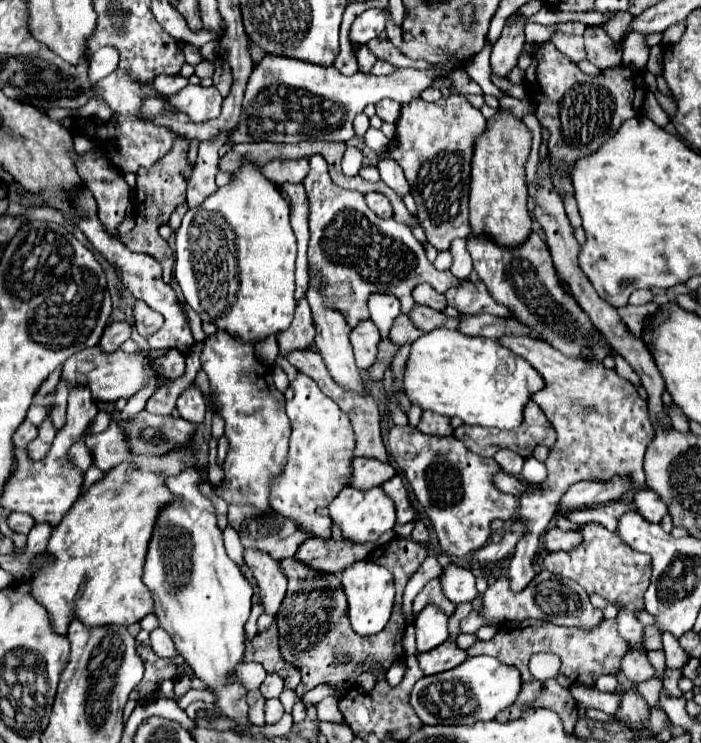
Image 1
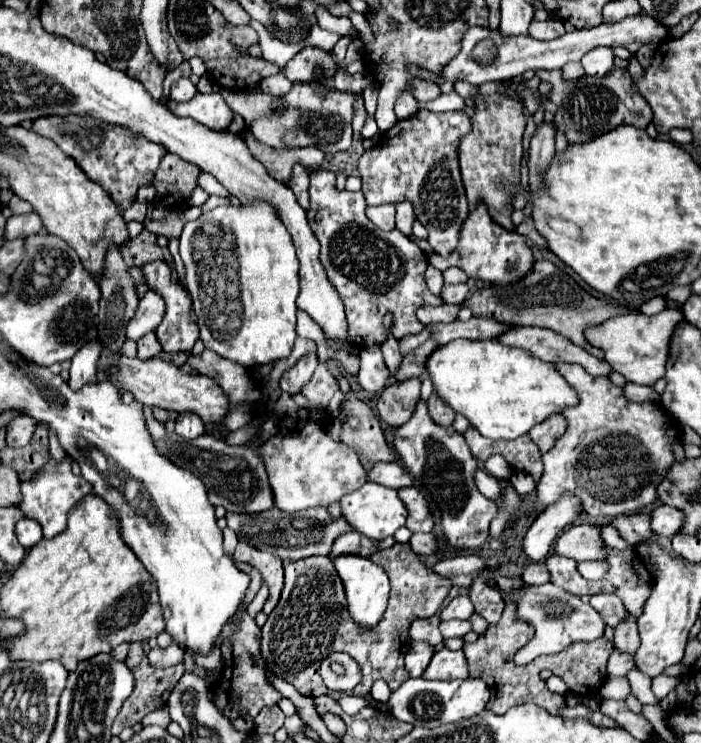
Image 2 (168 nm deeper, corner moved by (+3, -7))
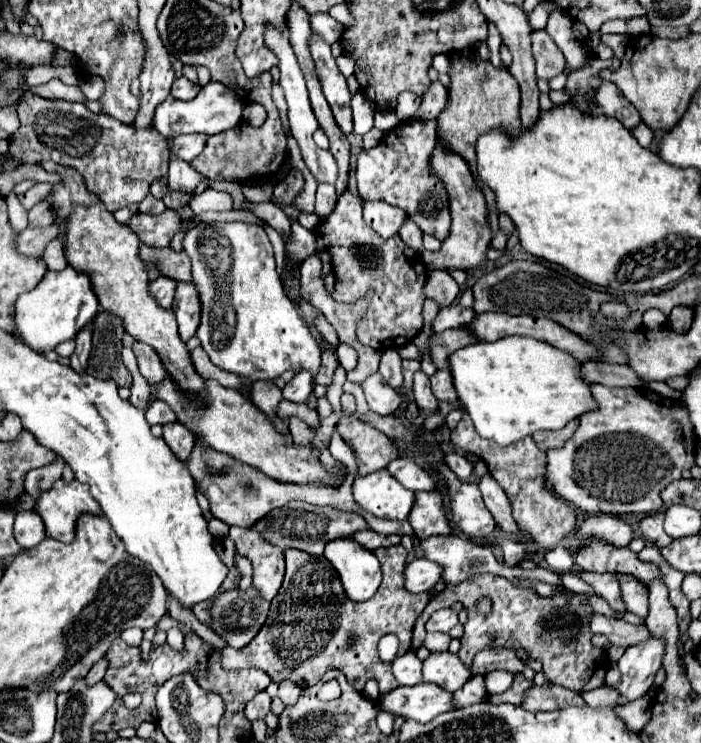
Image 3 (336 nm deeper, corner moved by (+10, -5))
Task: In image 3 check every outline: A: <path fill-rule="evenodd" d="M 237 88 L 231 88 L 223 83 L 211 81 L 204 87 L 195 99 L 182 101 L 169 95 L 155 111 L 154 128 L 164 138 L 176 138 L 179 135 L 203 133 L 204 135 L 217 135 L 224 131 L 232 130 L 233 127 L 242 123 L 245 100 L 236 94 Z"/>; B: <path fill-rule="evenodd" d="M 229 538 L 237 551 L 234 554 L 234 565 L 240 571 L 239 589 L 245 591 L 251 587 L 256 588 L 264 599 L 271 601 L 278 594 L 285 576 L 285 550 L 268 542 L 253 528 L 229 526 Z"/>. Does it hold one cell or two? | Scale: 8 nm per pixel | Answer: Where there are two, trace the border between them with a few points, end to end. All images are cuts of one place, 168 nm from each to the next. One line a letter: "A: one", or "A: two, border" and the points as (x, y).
A: one
B: two, border (237, 553), (239, 552), (250, 561), (252, 567), (252, 586)

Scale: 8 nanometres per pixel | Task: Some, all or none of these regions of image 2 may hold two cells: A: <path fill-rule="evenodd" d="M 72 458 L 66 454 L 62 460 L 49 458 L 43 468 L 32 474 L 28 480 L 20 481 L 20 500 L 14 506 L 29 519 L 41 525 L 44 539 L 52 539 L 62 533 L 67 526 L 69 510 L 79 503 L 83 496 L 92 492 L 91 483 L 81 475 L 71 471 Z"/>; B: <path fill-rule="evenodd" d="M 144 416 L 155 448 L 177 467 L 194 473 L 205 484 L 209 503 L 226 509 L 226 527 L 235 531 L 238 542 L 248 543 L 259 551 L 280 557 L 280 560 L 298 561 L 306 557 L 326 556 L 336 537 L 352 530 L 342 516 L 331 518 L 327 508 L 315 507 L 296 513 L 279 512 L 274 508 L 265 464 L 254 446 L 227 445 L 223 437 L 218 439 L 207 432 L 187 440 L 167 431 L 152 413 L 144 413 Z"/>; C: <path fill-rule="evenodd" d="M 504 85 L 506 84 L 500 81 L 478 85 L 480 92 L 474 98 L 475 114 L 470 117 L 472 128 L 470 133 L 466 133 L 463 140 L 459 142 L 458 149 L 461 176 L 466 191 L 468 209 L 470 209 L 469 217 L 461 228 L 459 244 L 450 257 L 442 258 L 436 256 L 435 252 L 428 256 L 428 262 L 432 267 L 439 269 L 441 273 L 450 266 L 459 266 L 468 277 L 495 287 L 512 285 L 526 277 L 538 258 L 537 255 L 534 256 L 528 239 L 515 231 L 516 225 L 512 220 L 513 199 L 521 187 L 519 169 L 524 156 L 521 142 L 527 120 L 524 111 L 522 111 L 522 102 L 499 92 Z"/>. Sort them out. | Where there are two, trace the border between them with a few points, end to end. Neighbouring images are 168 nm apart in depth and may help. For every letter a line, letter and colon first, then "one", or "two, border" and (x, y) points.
A: one
B: two, border (273, 508), (269, 507), (258, 512), (226, 512)
C: two, border (470, 210), (480, 203), (496, 224), (507, 230), (514, 231)

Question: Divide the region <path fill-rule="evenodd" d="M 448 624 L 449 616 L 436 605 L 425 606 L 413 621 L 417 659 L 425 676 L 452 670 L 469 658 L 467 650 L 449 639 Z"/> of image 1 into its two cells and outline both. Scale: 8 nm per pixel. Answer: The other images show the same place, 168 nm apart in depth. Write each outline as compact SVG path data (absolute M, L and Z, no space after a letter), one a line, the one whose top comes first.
M428 605L413 621L416 627L416 652L423 654L449 639L449 616L439 606Z
M448 639L436 648L417 654L420 669L425 676L439 674L445 670L452 670L462 665L469 658L467 650L463 650L456 645L454 640Z

